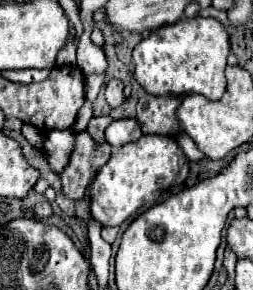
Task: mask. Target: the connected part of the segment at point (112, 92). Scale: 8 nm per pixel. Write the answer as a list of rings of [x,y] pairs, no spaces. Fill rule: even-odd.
[[[109,79],[105,87],[105,97],[111,107],[119,107],[123,103],[123,81]]]

